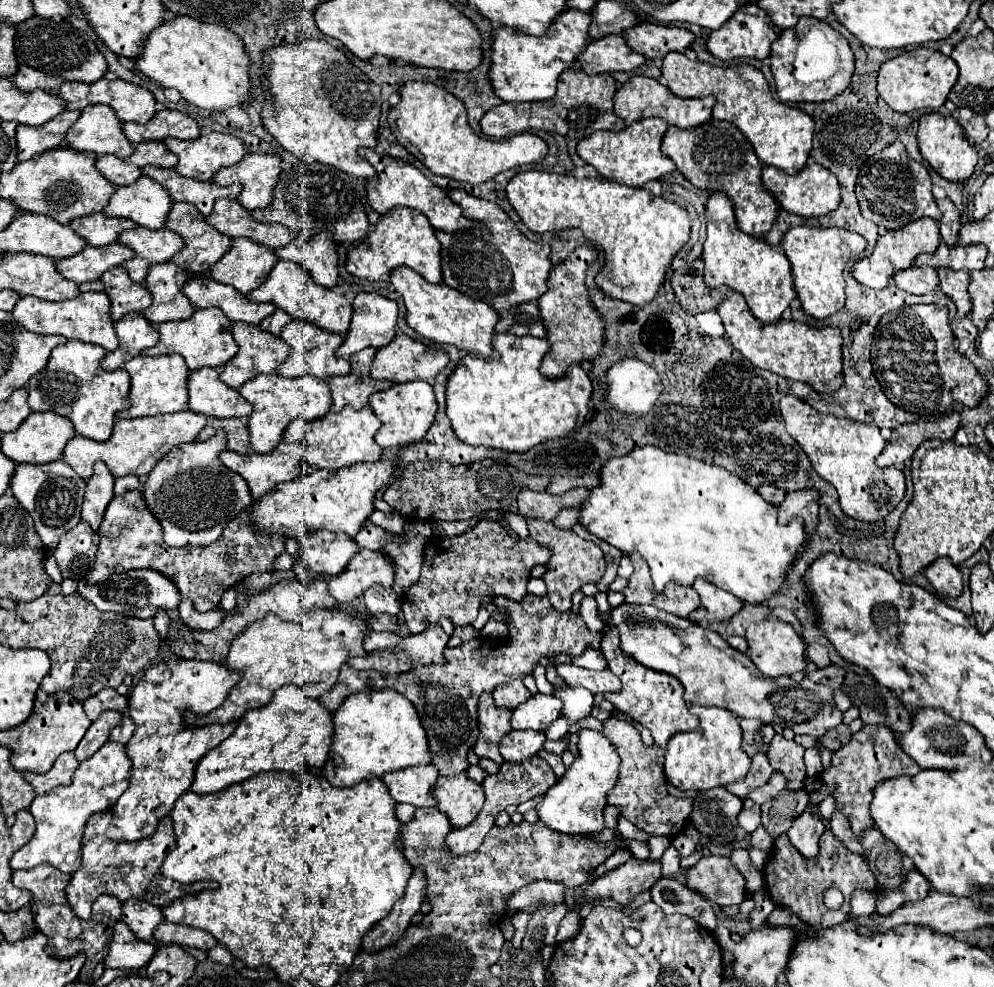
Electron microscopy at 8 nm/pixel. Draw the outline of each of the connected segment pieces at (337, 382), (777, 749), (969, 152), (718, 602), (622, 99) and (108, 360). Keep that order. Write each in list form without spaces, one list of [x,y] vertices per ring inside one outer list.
[[[366,347],[354,353],[348,359],[352,365],[350,375],[328,379],[328,385],[332,391],[332,411],[340,411],[346,405],[354,409],[362,409],[368,405],[368,397],[372,393],[392,387],[390,381],[376,381],[370,377],[370,365],[374,355],[376,355],[374,347]]]
[[[776,735],[766,755],[770,759],[770,765],[786,777],[788,789],[802,787],[802,779],[806,779],[806,765],[804,749],[798,743],[786,741],[782,735]]]
[[[926,113],[920,117],[918,127],[918,147],[922,157],[928,161],[928,165],[944,179],[948,181],[966,181],[976,169],[978,153],[964,137],[964,129],[958,125],[956,119],[944,117],[940,113]]]
[[[704,579],[694,581],[692,587],[700,595],[700,607],[694,613],[690,613],[688,619],[698,625],[704,625],[708,621],[730,619],[742,609],[742,601],[738,601],[738,597],[726,593],[724,589],[714,587]]]
[[[642,75],[630,77],[628,83],[624,83],[616,95],[614,95],[614,113],[626,121],[626,125],[648,119],[648,117],[660,117],[668,121],[668,125],[674,125],[678,129],[694,129],[710,121],[712,117],[712,107],[714,107],[714,97],[704,97],[704,99],[680,99],[670,93],[670,89],[664,89],[656,79],[648,79]]]
[[[126,313],[126,317],[114,323],[114,329],[120,339],[120,345],[116,351],[106,353],[106,357],[102,359],[104,371],[124,367],[124,363],[140,355],[140,351],[154,347],[158,343],[158,331],[140,313]]]

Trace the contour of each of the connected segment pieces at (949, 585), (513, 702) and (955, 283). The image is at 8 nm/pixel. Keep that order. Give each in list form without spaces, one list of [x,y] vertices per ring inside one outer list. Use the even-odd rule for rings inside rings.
[[[940,557],[930,567],[926,567],[924,575],[932,583],[932,587],[944,597],[960,597],[962,593],[962,573],[952,565],[950,559]]]
[[[518,679],[518,681],[510,681],[506,685],[500,685],[492,691],[494,703],[498,707],[506,707],[506,709],[516,709],[520,703],[524,703],[526,699],[530,699],[530,691],[526,689],[526,685]]]
[[[938,269],[940,277],[940,289],[944,295],[948,295],[956,303],[956,317],[962,319],[970,311],[970,295],[968,295],[968,283],[970,277],[966,271],[950,271],[950,269]]]

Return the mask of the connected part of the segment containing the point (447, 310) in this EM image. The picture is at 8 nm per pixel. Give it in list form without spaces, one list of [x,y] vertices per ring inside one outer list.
[[[398,267],[390,271],[390,283],[394,285],[394,291],[404,299],[406,321],[418,335],[434,343],[456,345],[458,349],[478,353],[480,357],[498,357],[498,353],[492,349],[492,337],[498,313],[490,309],[490,305],[474,301],[458,293],[456,289],[450,289],[444,283],[438,285],[426,283],[424,277],[420,277],[416,271],[408,267]]]

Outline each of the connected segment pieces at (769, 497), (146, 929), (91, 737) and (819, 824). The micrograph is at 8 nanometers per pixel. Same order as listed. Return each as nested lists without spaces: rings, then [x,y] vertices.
[[[762,485],[762,487],[758,489],[758,493],[760,493],[768,503],[772,503],[772,505],[780,505],[780,503],[784,501],[784,497],[786,497],[786,493],[784,493],[782,489],[772,487],[772,485]]]
[[[130,899],[122,903],[122,921],[140,941],[152,941],[156,927],[162,923],[162,911],[146,901]]]
[[[104,711],[86,731],[86,735],[82,737],[82,741],[78,743],[78,747],[74,749],[74,755],[78,761],[88,759],[90,755],[96,753],[96,749],[100,749],[108,737],[110,731],[120,723],[120,713],[118,711]]]
[[[806,809],[800,817],[794,819],[794,825],[788,829],[788,839],[792,841],[792,845],[804,855],[804,857],[816,857],[818,855],[818,841],[820,835],[826,831],[824,819],[812,811]]]

